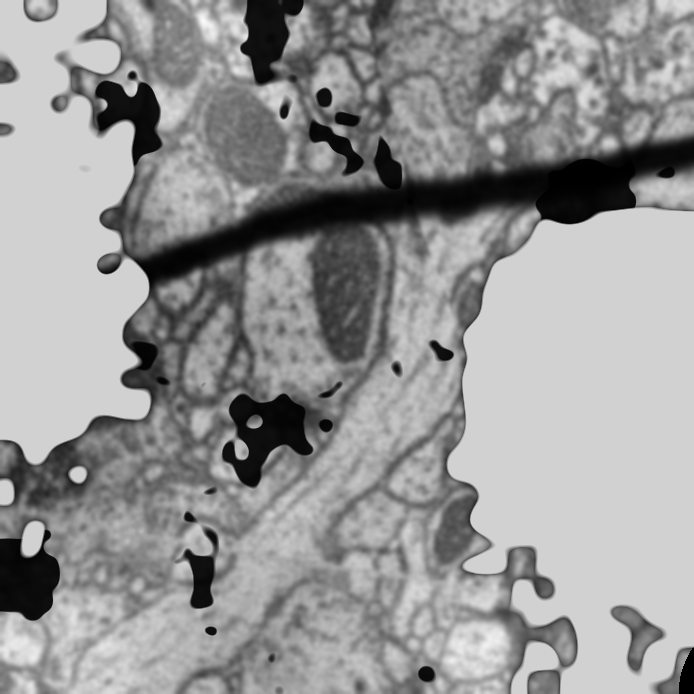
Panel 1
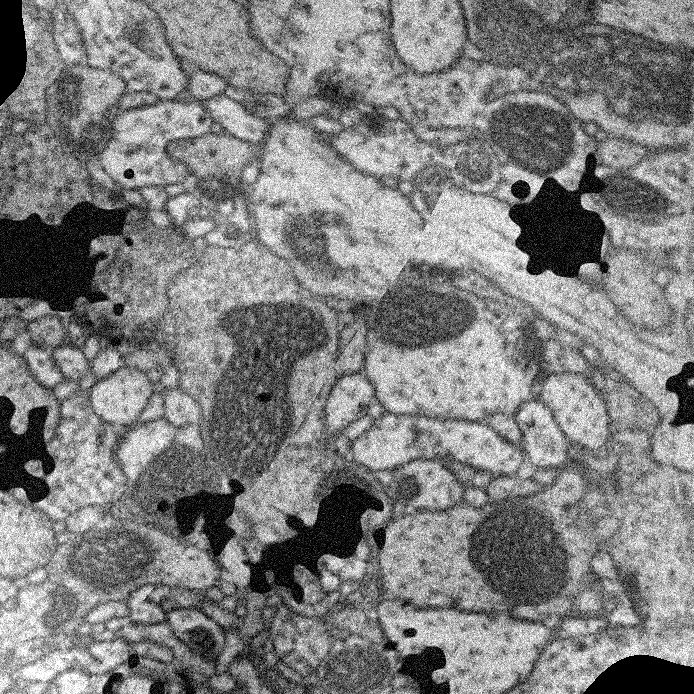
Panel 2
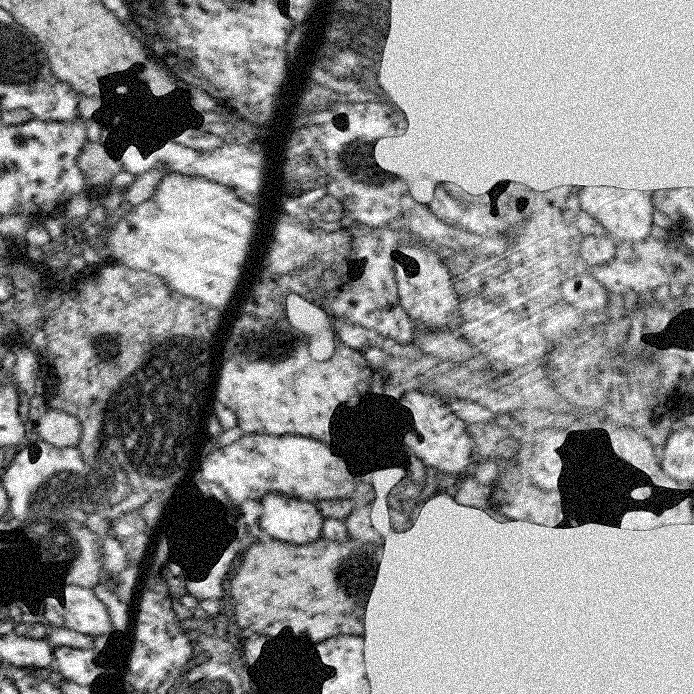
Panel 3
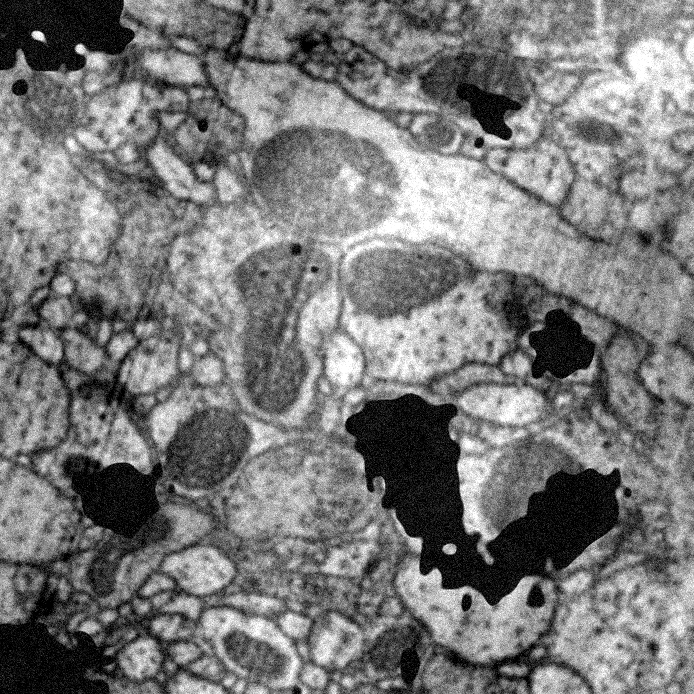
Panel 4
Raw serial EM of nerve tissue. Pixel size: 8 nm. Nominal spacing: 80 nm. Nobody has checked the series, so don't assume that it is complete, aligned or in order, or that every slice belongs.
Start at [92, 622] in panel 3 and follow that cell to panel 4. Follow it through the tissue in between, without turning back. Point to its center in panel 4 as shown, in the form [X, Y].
[200, 570]

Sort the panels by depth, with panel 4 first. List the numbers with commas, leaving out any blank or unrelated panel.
4, 1, 2, 3

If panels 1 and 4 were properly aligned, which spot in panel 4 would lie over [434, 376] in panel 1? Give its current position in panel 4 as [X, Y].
[450, 184]

